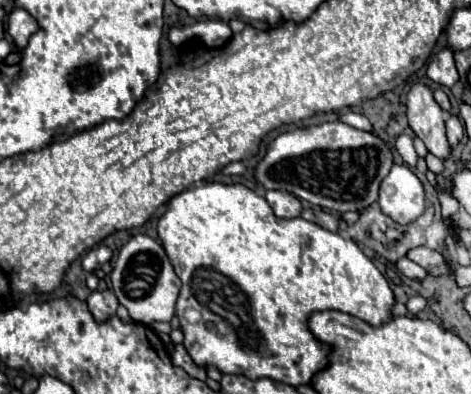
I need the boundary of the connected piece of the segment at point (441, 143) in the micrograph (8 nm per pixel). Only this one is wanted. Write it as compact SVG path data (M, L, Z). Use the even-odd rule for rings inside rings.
M421 83L413 85L407 95L407 119L429 153L443 161L451 157L451 145L445 137L445 113L435 103L433 93Z

